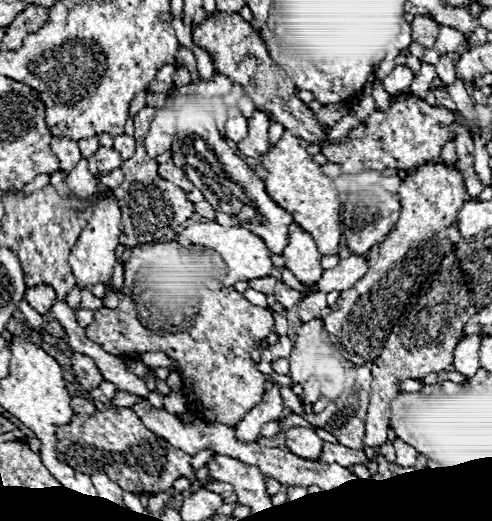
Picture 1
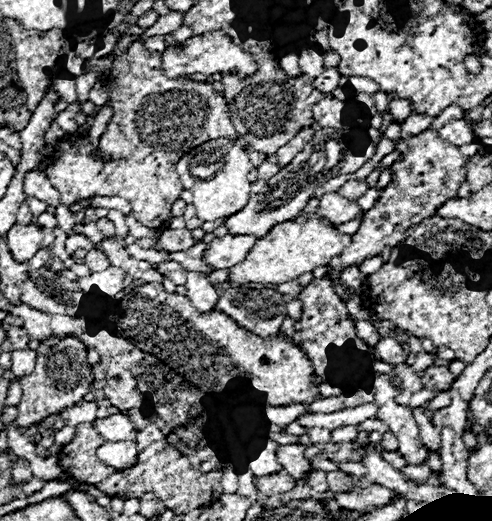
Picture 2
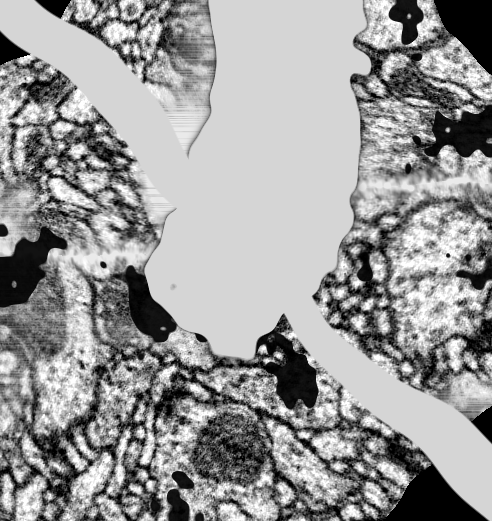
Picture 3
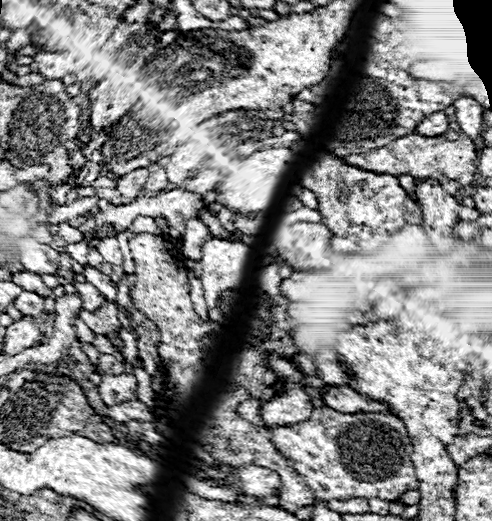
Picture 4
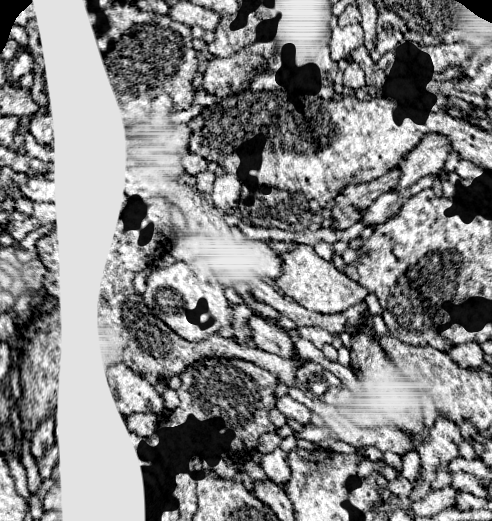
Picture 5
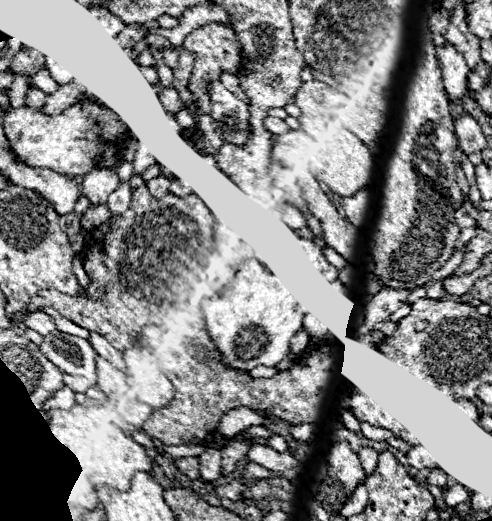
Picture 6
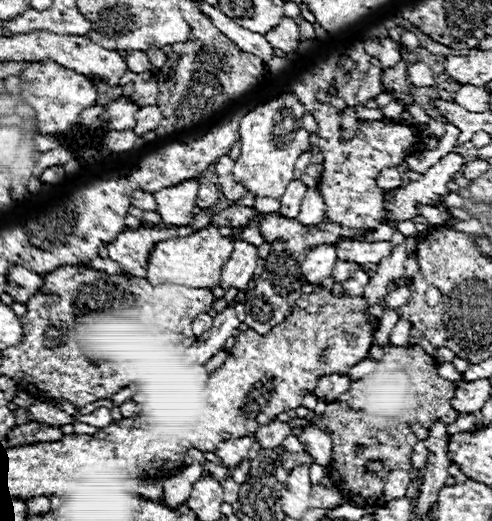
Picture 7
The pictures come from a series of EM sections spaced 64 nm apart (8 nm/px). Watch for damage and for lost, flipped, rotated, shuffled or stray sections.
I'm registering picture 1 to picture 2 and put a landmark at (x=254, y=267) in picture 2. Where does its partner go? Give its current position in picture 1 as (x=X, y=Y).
(x=319, y=221)

